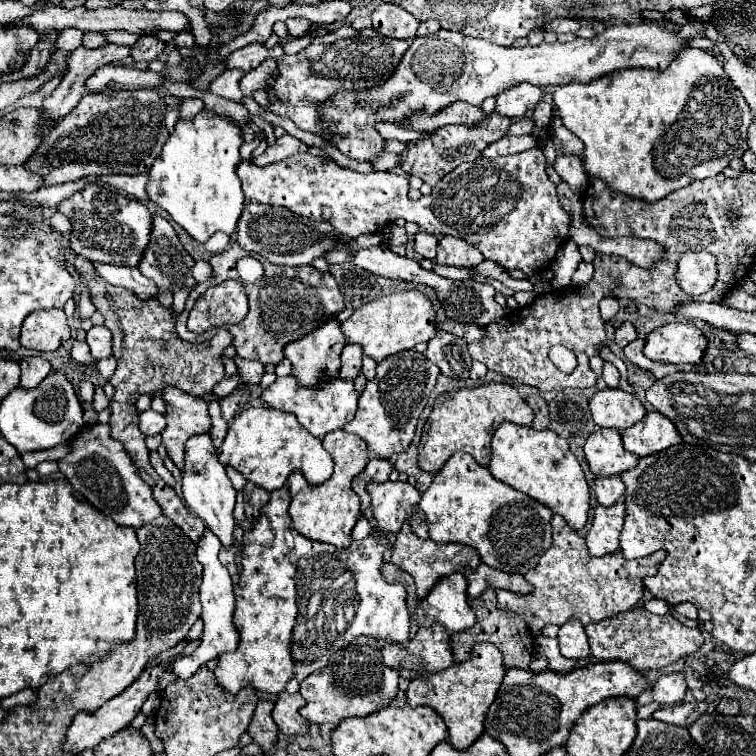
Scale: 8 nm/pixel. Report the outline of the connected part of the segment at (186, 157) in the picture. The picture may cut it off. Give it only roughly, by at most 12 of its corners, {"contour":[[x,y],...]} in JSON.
{"contour":[[208,112],[178,120],[148,194],[194,240],[244,210],[244,136]]}

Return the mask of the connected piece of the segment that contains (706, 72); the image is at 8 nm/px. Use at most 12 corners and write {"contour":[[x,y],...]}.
{"contour":[[716,56],[558,86],[582,166],[654,204],[746,150]]}

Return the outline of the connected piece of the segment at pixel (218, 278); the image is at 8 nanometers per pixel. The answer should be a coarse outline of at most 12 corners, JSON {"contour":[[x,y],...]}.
{"contour":[[236,242],[210,258],[214,274],[204,284],[240,282],[236,260],[248,256]]}

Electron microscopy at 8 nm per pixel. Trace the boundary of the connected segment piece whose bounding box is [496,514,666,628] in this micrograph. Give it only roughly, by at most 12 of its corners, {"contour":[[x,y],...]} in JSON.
{"contour":[[558,514],[552,546],[498,608],[530,628],[634,608],[666,556],[594,558]]}

